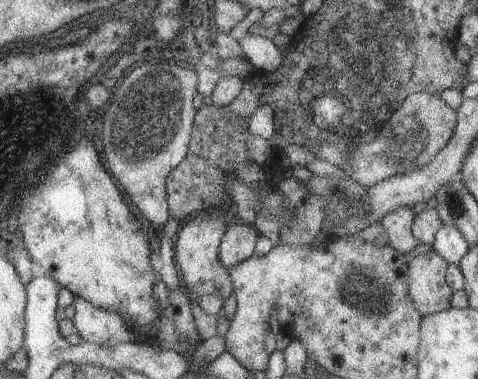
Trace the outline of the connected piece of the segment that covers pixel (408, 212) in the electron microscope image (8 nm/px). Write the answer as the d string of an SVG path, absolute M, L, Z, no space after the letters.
M409 206L392 210L379 221L389 245L401 254L410 253L419 244L412 234L411 225L415 214L411 209Z

